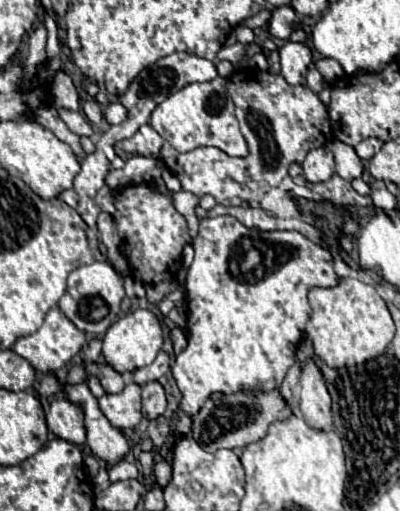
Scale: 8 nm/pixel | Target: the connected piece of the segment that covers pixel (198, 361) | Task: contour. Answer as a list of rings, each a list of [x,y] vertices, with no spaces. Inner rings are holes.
[[[223,215],[215,219],[203,219],[199,233],[193,239],[195,259],[187,271],[187,347],[177,355],[173,365],[173,377],[183,393],[181,409],[195,415],[213,393],[237,393],[261,389],[269,391],[279,387],[289,367],[295,363],[295,349],[305,335],[305,323],[311,309],[307,309],[307,293],[311,287],[335,287],[339,277],[333,269],[333,255],[329,249],[313,243],[299,231],[257,231],[241,225],[235,217]],[[241,239],[253,241],[253,247],[261,253],[261,263],[249,277],[233,275],[231,261],[235,259],[235,247]]]

